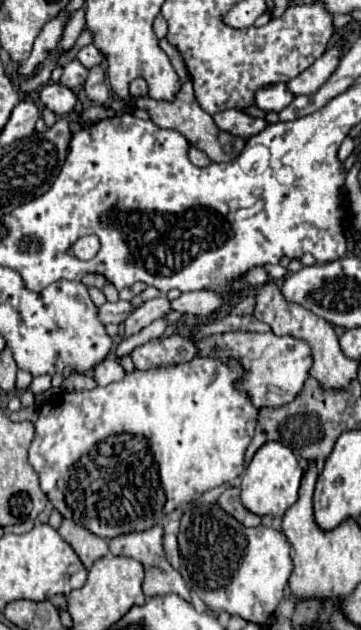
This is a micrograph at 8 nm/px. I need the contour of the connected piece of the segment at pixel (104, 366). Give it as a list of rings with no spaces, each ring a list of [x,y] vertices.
[[[106,358],[104,362],[100,362],[94,368],[94,380],[98,382],[98,386],[108,386],[112,382],[120,382],[124,376],[126,376],[124,368],[114,358]]]

